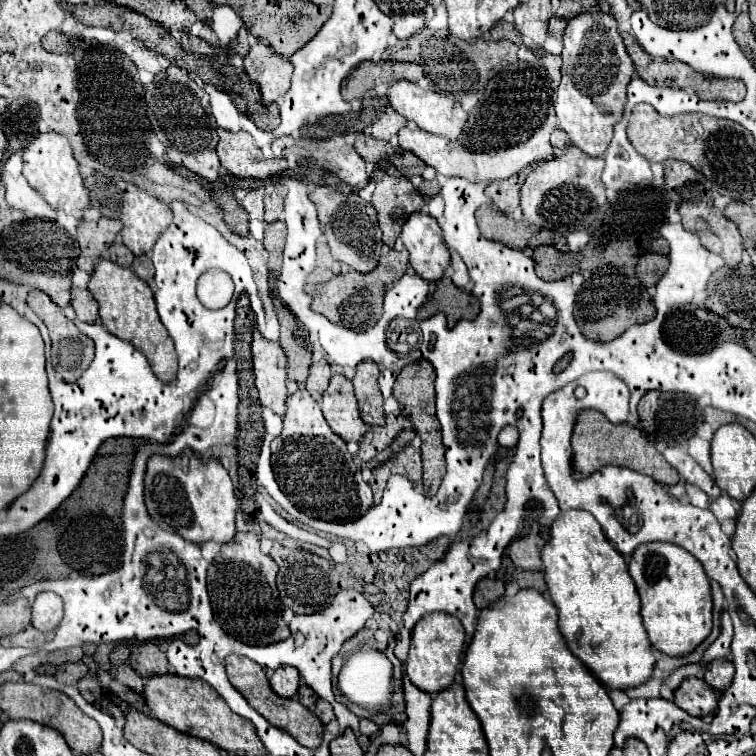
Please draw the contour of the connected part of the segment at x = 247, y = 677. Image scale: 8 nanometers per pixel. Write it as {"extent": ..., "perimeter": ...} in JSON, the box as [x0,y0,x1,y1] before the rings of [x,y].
{"extent":[226,655,324,747],"perimeter":[[[228,655],[226,657],[226,673],[228,673],[228,679],[230,683],[246,697],[246,701],[266,719],[270,721],[272,725],[284,729],[286,733],[290,733],[300,745],[304,747],[318,747],[322,743],[322,731],[324,731],[324,725],[320,723],[320,719],[308,709],[304,707],[300,701],[296,699],[290,699],[290,697],[280,697],[272,691],[268,679],[266,679],[266,673],[262,671],[262,667],[254,661],[250,661],[248,657],[242,657],[242,655]]]}

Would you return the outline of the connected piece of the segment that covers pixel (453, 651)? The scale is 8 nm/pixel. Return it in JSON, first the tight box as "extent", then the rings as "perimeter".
{"extent":[406,613,464,693],"perimeter":[[[448,613],[424,615],[412,629],[410,653],[406,659],[406,675],[418,689],[428,691],[428,693],[448,687],[458,669],[462,645],[464,645],[464,627],[460,625],[460,621],[456,621],[456,617]]]}

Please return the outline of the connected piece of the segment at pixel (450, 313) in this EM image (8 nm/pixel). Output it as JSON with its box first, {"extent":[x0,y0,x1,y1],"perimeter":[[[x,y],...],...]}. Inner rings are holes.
{"extent":[416,277,480,325],"perimeter":[[[442,277],[436,281],[436,289],[430,299],[418,309],[416,319],[428,319],[438,311],[446,313],[448,325],[454,325],[460,319],[476,319],[480,307],[470,293],[458,289],[448,277]]]}

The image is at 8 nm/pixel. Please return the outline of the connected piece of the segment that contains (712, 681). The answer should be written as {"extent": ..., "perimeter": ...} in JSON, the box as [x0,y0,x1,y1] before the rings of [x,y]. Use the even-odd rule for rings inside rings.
{"extent":[704,659,734,691],"perimeter":[[[714,659],[704,669],[704,681],[716,691],[724,691],[734,677],[734,665],[728,659]]]}

